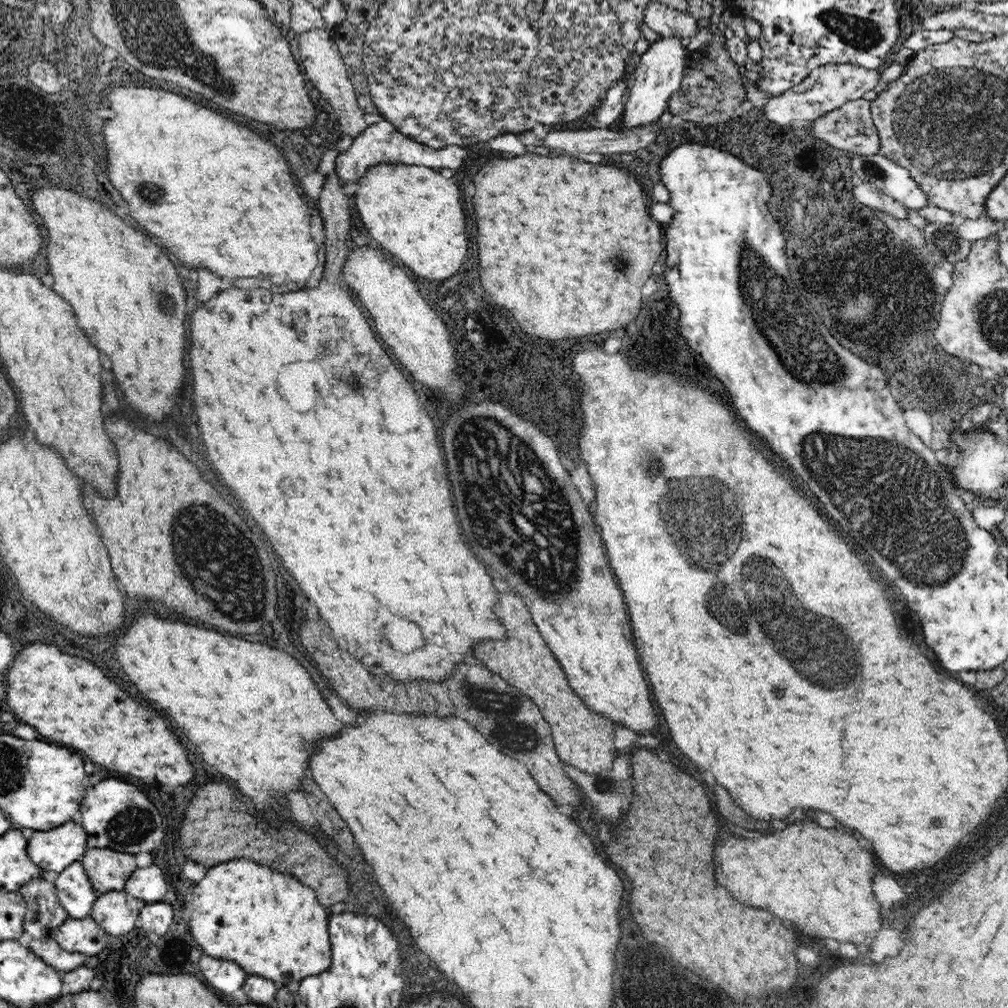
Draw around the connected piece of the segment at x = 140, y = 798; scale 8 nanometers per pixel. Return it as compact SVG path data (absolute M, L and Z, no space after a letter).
M102 780L100 784L88 788L80 812L82 812L82 826L88 833L89 848L108 848L136 855L139 852L151 853L156 850L164 838L160 812L146 798L146 794L128 782Z

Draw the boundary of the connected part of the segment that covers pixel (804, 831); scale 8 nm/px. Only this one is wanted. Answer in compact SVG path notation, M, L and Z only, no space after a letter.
M796 820L784 830L761 832L758 838L720 838L715 850L716 874L744 904L774 913L796 931L840 942L870 944L882 918L872 894L874 858L852 834L820 828L812 820Z

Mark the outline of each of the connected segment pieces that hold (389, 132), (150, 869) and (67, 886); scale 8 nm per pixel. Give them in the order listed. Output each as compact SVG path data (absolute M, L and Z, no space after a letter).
M383 119L380 122L366 126L364 131L356 136L352 144L336 158L336 174L340 184L344 186L349 182L358 182L367 170L373 170L382 164L390 165L418 165L434 169L439 172L441 168L460 168L468 158L466 147L456 145L445 146L443 149L434 149L410 139L392 122Z
M152 864L136 868L125 882L124 890L145 903L154 903L166 900L168 884L158 865Z
M80 861L67 866L54 882L56 897L70 917L90 916L93 902L98 897Z

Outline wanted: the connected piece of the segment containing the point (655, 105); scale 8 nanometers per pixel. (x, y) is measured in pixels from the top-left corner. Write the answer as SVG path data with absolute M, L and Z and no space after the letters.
M663 36L658 40L650 42L648 50L644 54L637 56L637 66L630 79L630 92L628 92L626 110L622 114L622 120L624 120L622 126L624 128L632 128L632 130L636 130L636 128L650 128L650 126L656 125L652 124L652 122L658 122L661 114L670 109L671 94L680 88L680 82L684 78L684 68L687 66L687 58L684 54L685 47L680 40L680 37Z

